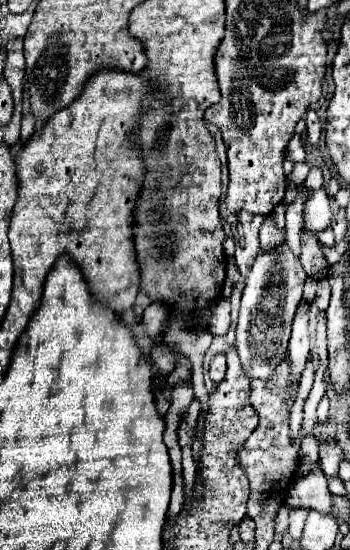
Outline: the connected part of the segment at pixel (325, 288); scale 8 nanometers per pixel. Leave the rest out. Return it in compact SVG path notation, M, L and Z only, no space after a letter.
M324 278L320 281L319 290L317 290L317 296L315 296L315 306L319 310L327 310L327 306L329 306L329 294L331 294L331 288L329 288L329 283Z

